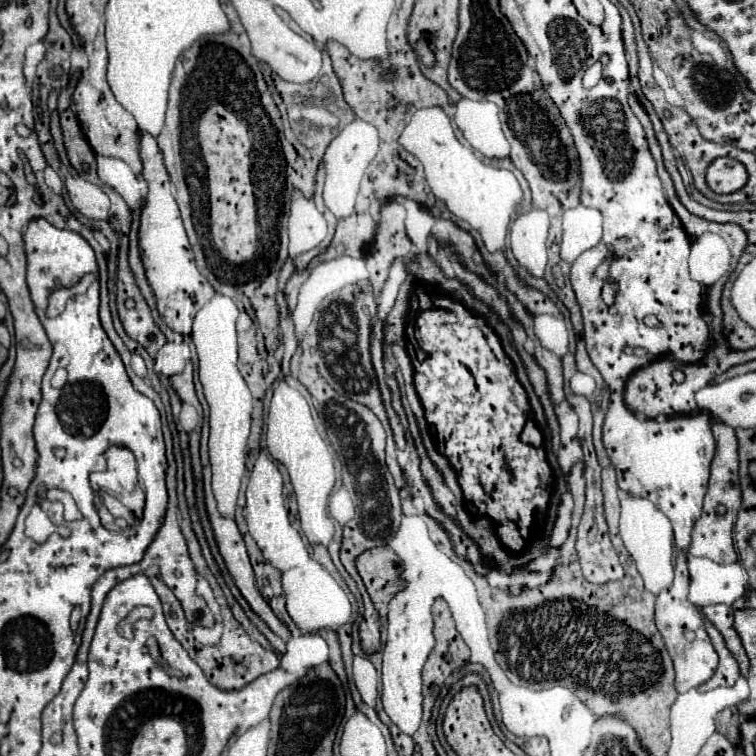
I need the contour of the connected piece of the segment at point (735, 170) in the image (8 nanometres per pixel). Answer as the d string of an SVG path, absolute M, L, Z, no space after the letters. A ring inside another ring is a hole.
M731 157L715 159L707 169L707 185L715 193L735 193L747 183L745 165Z

